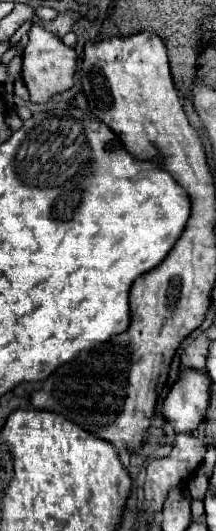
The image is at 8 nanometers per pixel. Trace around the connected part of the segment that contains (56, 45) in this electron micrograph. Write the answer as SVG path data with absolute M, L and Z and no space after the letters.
M33 24L29 32L29 44L23 50L23 74L21 74L29 90L31 102L45 102L53 94L69 90L73 86L73 74L75 74L75 50L65 46L51 32Z

